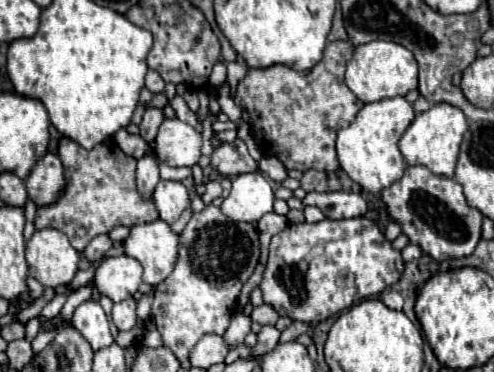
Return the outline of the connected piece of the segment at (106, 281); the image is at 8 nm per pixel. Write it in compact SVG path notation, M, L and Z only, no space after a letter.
M122 254L106 258L98 264L94 286L102 296L118 304L126 298L132 298L132 294L138 290L142 282L140 276L142 276L142 266L138 264L138 260Z

